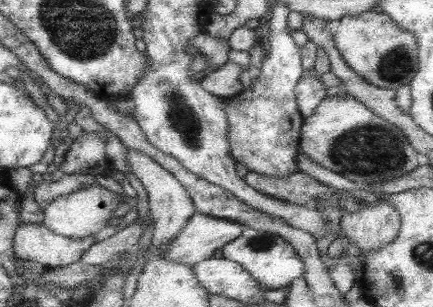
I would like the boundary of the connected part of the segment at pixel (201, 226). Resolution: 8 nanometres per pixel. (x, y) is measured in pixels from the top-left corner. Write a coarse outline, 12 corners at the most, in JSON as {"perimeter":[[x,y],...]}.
{"perimeter":[[196,212],[164,245],[194,267],[238,238],[235,221]]}

